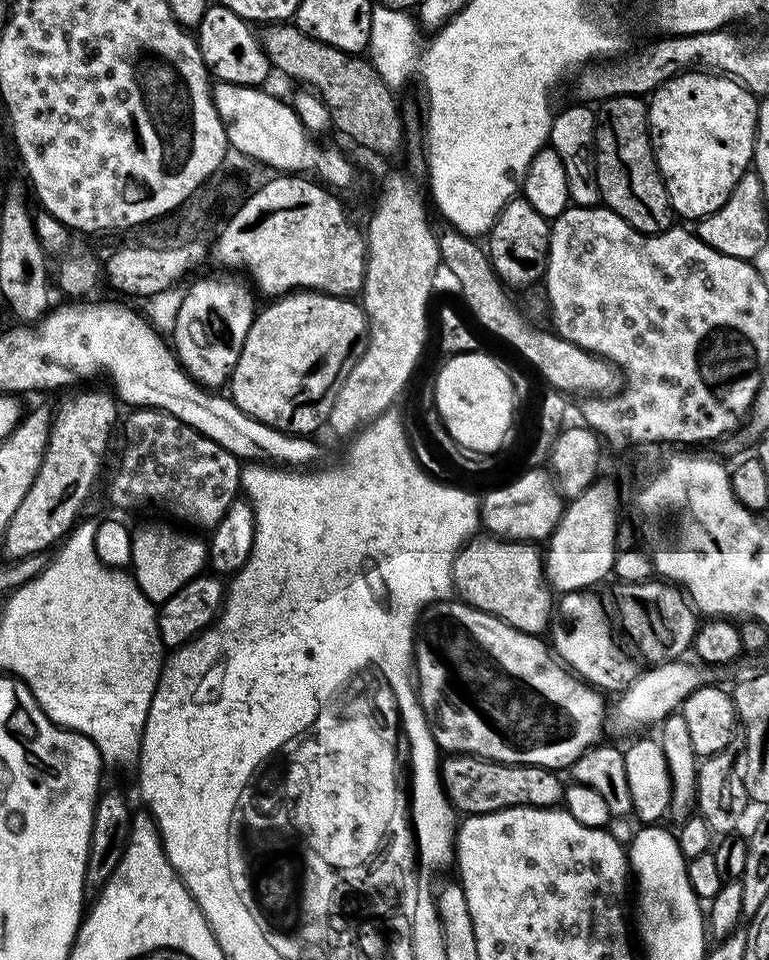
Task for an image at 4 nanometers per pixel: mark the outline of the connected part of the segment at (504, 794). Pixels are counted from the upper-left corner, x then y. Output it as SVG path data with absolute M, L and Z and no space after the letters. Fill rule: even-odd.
M448 754L439 761L440 782L457 813L481 816L507 808L555 808L564 799L565 781L560 781L555 771L533 764L499 764L497 760L482 760L467 754Z

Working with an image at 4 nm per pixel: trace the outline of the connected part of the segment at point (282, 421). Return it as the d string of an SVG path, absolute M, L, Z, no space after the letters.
M301 290L298 292L290 292L286 296L273 299L264 309L262 307L255 313L255 320L246 334L244 345L241 348L241 354L235 365L231 368L230 385L232 391L230 397L241 410L252 419L256 419L260 423L268 424L272 428L281 430L292 430L296 424L296 420L300 420L304 416L304 407L312 404L315 400L320 400L324 395L333 391L334 385L337 383L338 377L341 375L342 369L345 367L348 355L350 354L350 346L352 345L352 298L343 296L334 296L331 292L318 292L315 290Z

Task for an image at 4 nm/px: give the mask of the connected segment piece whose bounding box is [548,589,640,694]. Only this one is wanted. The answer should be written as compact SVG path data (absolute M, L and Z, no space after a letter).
M581 589L559 595L549 620L548 632L552 634L550 647L553 655L585 683L591 684L599 691L608 690L616 694L627 689L640 673L640 668L632 662L627 662L620 655L612 653L614 640L610 626L602 602L594 592Z

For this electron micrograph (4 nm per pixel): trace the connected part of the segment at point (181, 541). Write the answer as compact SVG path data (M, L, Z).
M144 524L137 532L131 533L132 555L130 572L134 577L137 586L142 594L147 596L154 605L163 604L166 598L170 598L187 584L191 584L205 571L206 559L208 556L208 545L203 539L191 536L188 532L179 532L176 528L171 528L168 524Z

